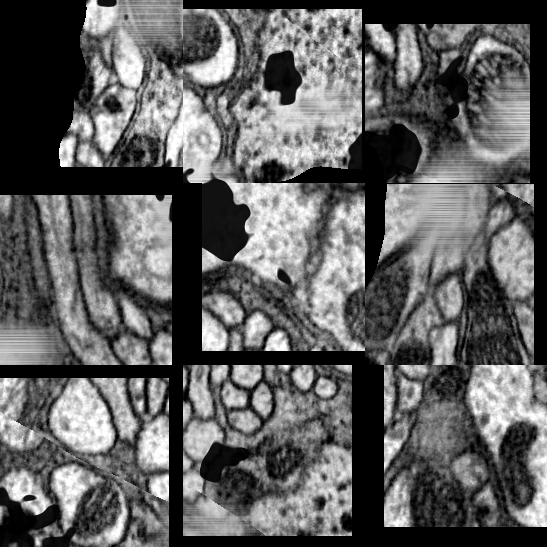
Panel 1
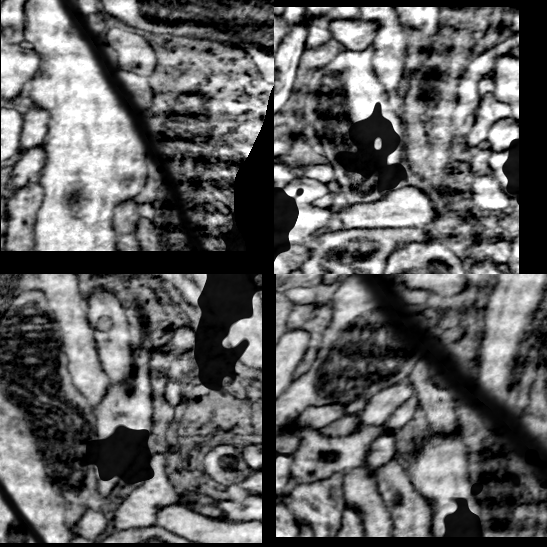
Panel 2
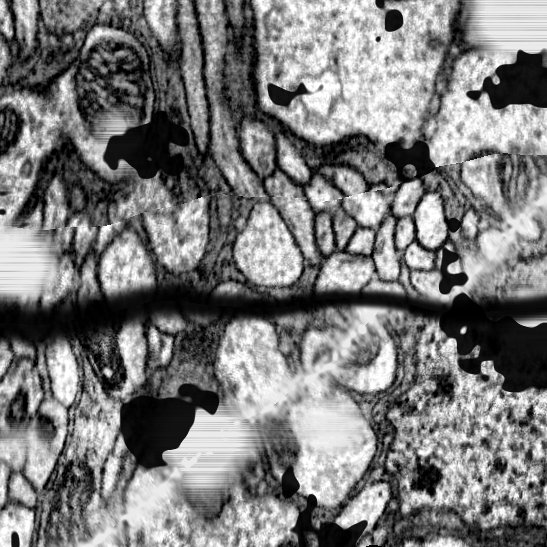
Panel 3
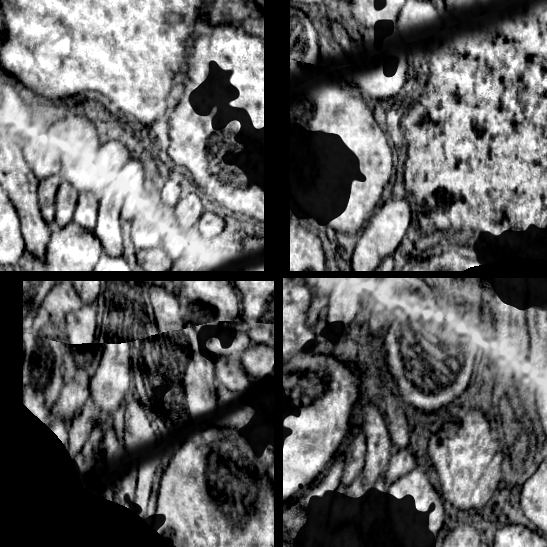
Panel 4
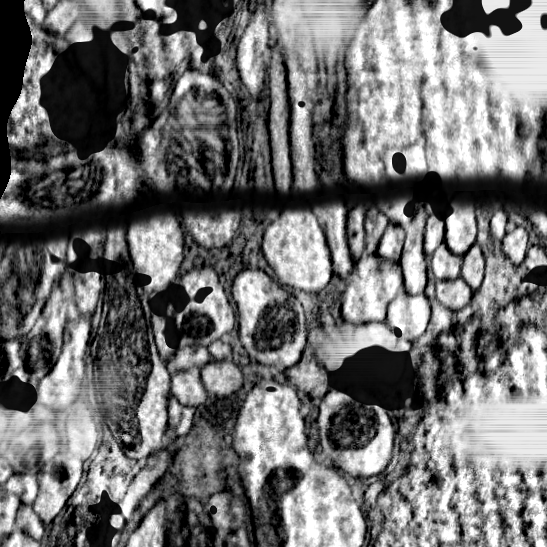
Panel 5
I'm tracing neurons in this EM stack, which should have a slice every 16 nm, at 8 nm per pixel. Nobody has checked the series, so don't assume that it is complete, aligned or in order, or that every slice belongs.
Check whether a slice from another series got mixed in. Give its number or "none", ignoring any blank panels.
2

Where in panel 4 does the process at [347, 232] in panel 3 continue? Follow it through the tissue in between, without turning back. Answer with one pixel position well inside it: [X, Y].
[67, 196]

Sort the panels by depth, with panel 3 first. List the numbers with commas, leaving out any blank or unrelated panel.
3, 5, 1, 4

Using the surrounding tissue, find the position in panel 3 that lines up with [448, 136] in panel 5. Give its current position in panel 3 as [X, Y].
[360, 58]

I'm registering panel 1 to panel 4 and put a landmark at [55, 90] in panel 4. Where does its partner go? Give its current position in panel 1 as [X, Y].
[167, 291]

